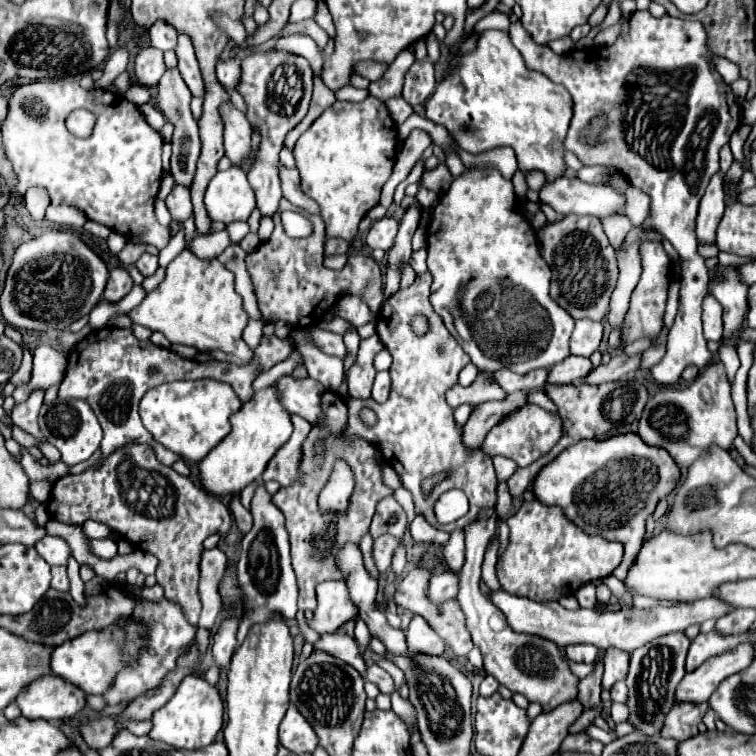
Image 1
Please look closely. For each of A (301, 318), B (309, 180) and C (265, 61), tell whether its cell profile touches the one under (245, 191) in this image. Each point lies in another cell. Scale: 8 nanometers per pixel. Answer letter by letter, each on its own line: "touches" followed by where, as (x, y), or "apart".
A: apart
B: apart
C: touches (252, 188)

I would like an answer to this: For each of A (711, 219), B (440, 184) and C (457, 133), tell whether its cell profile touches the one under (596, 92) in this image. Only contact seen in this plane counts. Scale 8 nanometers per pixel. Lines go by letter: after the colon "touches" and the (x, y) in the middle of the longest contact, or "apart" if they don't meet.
A: touches (698, 208)
B: apart
C: touches (550, 81)

